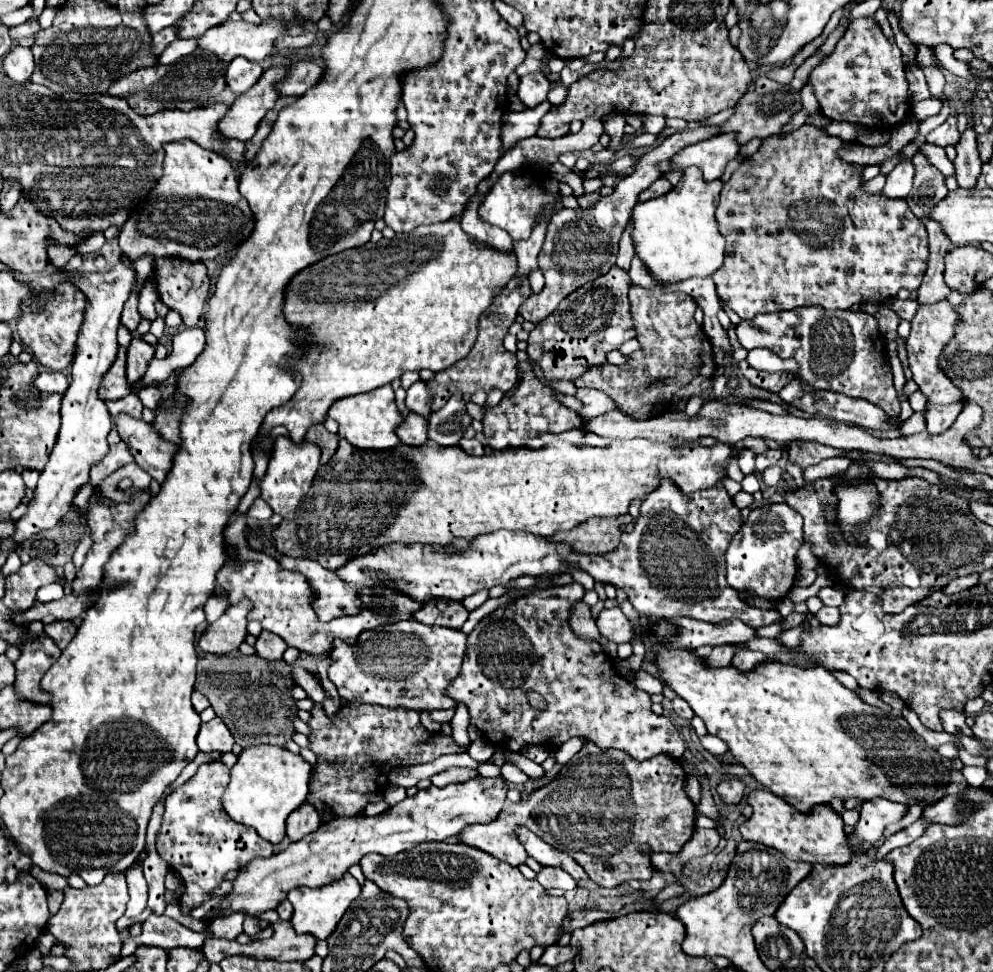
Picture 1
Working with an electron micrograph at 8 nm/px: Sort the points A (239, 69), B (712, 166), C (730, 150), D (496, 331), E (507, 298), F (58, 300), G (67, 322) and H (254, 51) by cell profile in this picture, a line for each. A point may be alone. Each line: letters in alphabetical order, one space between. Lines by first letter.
A
B C
D E
F G
H

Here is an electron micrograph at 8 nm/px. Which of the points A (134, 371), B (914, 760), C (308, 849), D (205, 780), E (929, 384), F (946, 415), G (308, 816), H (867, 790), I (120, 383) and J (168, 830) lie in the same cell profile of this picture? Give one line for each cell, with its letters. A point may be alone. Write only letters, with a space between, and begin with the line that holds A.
A
B H
C
D J
E
F
G
I

